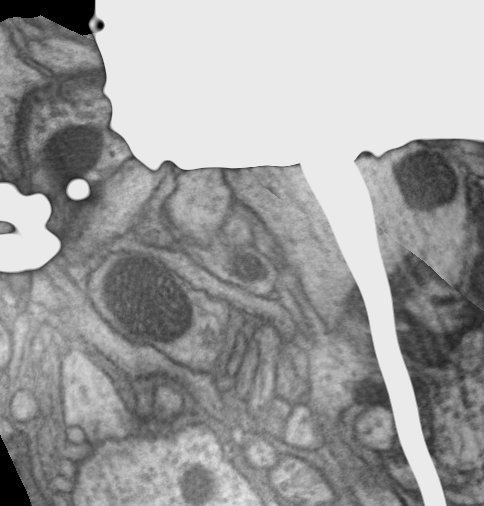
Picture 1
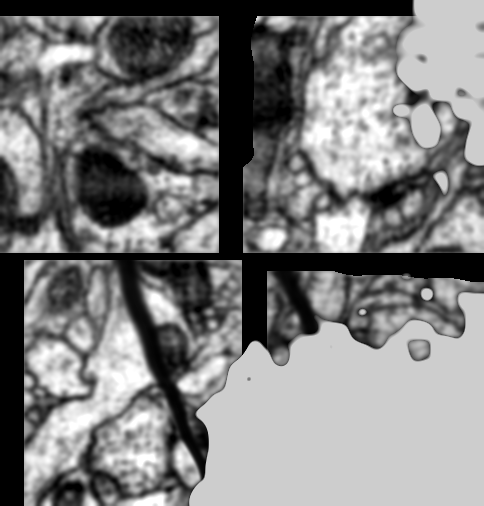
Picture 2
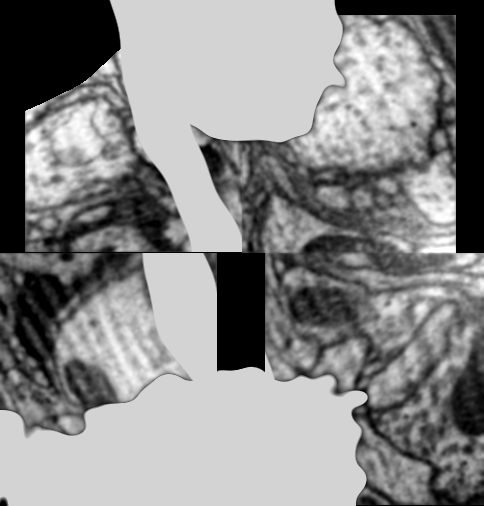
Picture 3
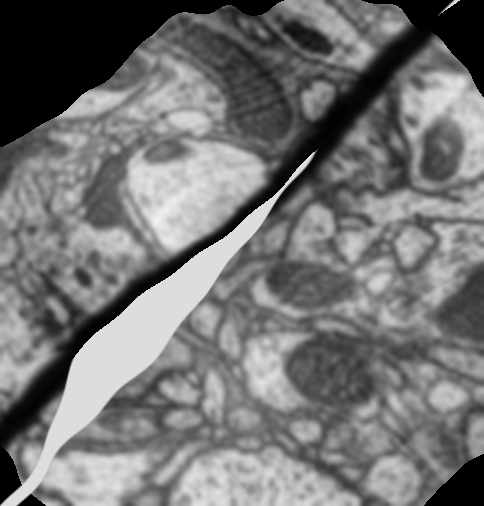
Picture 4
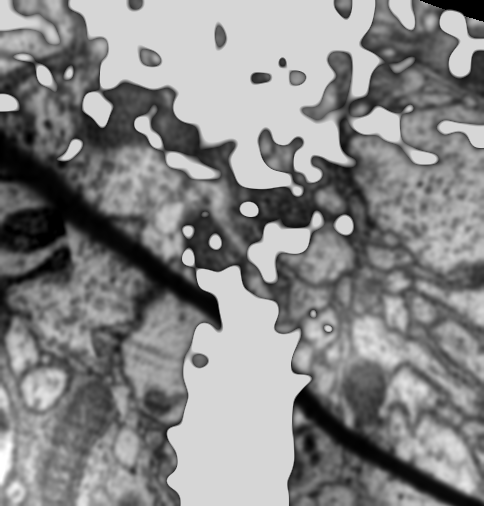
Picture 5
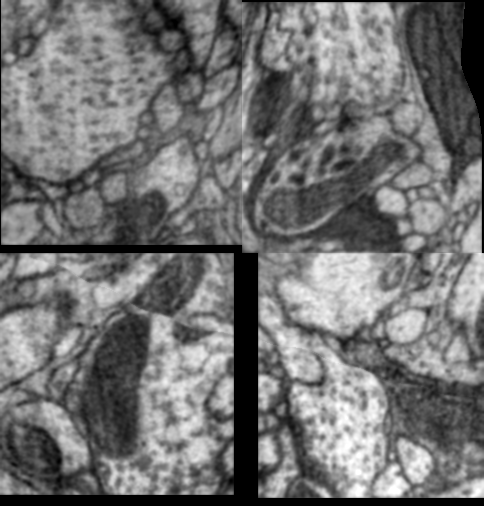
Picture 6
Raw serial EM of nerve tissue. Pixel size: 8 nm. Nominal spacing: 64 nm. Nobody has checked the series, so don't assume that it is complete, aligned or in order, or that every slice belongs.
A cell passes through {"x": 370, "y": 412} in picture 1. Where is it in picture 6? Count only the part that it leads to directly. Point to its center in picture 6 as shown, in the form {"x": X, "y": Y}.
{"x": 273, "y": 47}

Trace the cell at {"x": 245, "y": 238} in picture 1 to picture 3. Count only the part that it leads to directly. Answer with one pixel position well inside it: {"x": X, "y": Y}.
{"x": 302, "y": 354}

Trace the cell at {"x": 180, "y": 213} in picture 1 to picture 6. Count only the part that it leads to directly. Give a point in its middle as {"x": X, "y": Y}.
{"x": 299, "y": 360}

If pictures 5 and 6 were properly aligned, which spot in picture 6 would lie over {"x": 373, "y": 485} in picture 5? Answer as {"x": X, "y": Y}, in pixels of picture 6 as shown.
{"x": 384, "y": 85}

